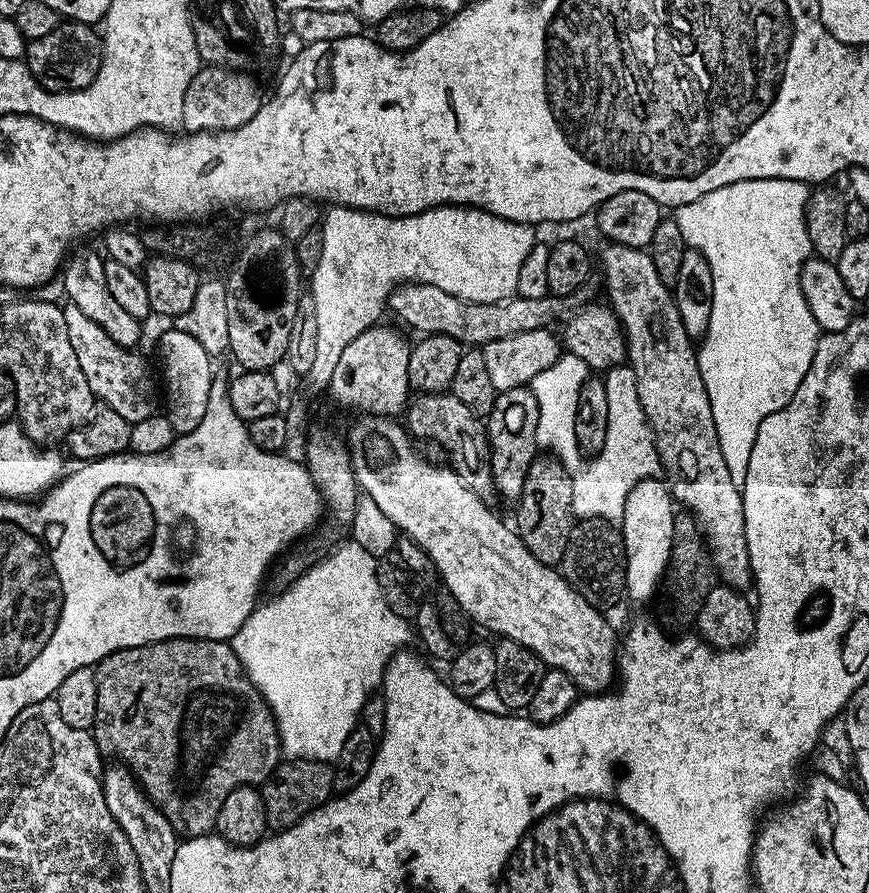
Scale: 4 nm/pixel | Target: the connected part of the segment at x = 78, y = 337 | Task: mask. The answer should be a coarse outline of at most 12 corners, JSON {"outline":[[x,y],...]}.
{"outline":[[78,306],[66,334],[103,407],[131,425],[157,411],[139,351],[124,348]]}

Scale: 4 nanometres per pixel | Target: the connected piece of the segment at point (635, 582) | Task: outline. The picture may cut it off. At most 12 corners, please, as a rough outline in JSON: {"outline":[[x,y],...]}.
{"outline":[[653,478],[630,490],[626,592],[648,600],[672,563],[674,501]]}

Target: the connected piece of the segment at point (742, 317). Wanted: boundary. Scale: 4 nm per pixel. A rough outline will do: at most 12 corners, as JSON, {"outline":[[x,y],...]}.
{"outline":[[802,180],[677,207],[710,262],[696,361],[741,486],[822,335]]}

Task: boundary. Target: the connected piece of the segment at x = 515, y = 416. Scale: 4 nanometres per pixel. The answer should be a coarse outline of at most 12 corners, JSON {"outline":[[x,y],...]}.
{"outline":[[531,387],[497,395],[486,413],[492,481],[519,501],[538,459]]}

